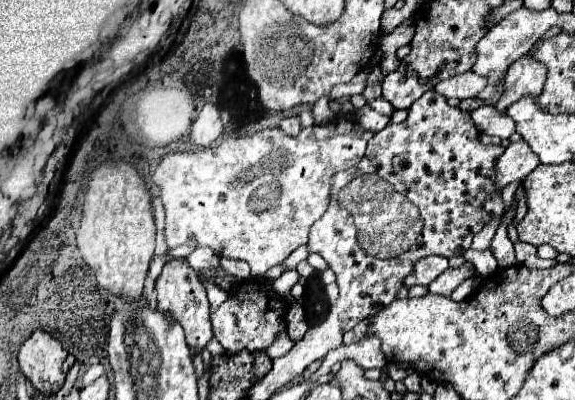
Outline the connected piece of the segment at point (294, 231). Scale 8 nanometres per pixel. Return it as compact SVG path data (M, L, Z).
M345 115L345 117L335 117L333 123L329 125L313 125L313 127L305 127L301 129L301 133L297 137L289 137L289 135L283 135L281 129L265 129L253 137L239 137L239 139L227 139L223 141L221 145L217 147L211 147L211 149L197 149L197 151L183 151L183 153L169 153L159 169L155 171L155 183L159 185L161 189L161 195L163 195L163 207L165 207L165 241L167 241L167 247L169 249L175 249L179 245L185 245L187 241L197 241L197 245L205 245L205 247L211 247L219 257L227 257L227 259L243 259L249 263L251 267L251 275L253 277L263 277L265 271L273 265L279 265L291 251L295 251L297 247L305 245L307 243L307 235L309 235L309 227L327 211L327 205L329 205L329 181L331 177L337 173L337 171L343 171L343 169L351 169L355 167L363 153L365 153L365 147L367 147L367 141L373 137L373 133L369 131L363 131L359 127L359 123L355 121L353 115Z

